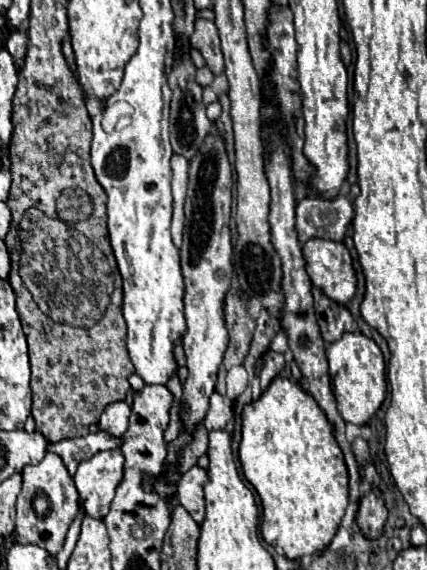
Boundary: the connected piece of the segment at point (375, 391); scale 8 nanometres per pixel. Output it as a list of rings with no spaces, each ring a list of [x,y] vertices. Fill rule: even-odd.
[[[352,332],[332,342],[326,350],[326,358],[330,364],[330,380],[334,398],[338,402],[338,412],[346,422],[366,424],[376,414],[386,396],[386,364],[382,350],[372,338]]]

